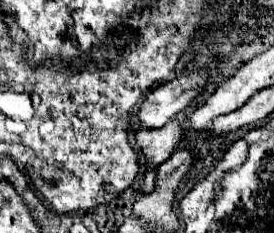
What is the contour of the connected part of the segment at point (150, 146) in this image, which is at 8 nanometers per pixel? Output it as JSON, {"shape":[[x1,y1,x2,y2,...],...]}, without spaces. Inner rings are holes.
{"shape":[[171,120,165,126,155,128,155,130,149,130,149,128,137,130,135,142,145,156,145,176,143,176,143,184,139,186,139,194,147,194,153,190,155,170,161,162,165,162,171,156,181,134,183,130,177,124,177,120]]}

